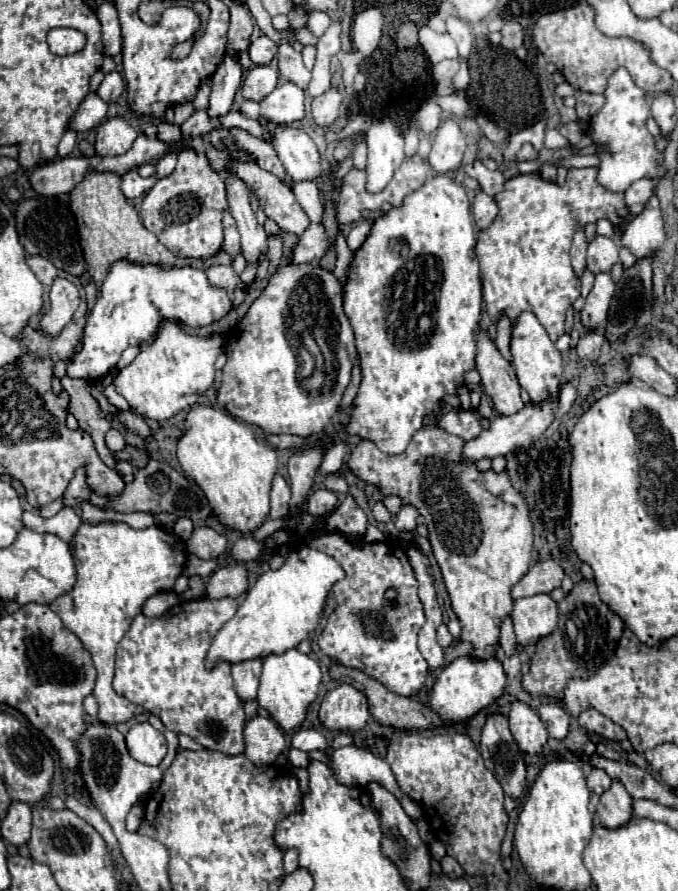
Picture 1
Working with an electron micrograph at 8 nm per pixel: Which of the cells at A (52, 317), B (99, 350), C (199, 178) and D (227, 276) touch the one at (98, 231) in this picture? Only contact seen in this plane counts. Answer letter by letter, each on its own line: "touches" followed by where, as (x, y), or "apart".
A: apart
B: touches (148, 262)
C: touches (167, 247)
D: touches (217, 265)

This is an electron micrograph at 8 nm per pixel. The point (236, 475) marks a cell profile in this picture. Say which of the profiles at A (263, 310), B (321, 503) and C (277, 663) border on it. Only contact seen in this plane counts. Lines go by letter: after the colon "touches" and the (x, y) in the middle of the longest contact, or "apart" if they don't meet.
A: touches (236, 418)
B: apart
C: apart

